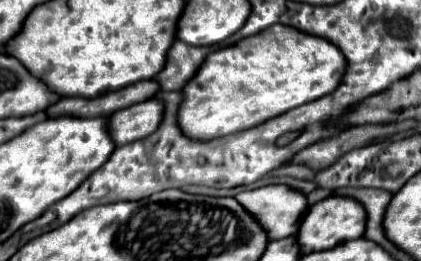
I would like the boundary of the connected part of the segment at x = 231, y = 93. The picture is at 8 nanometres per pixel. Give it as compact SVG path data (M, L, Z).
M271 25L265 31L245 37L231 47L209 53L199 73L183 89L185 101L179 109L179 125L189 137L203 141L257 127L271 117L331 93L335 87L339 87L345 69L347 59L331 41L303 33L299 29L291 29L289 25Z

